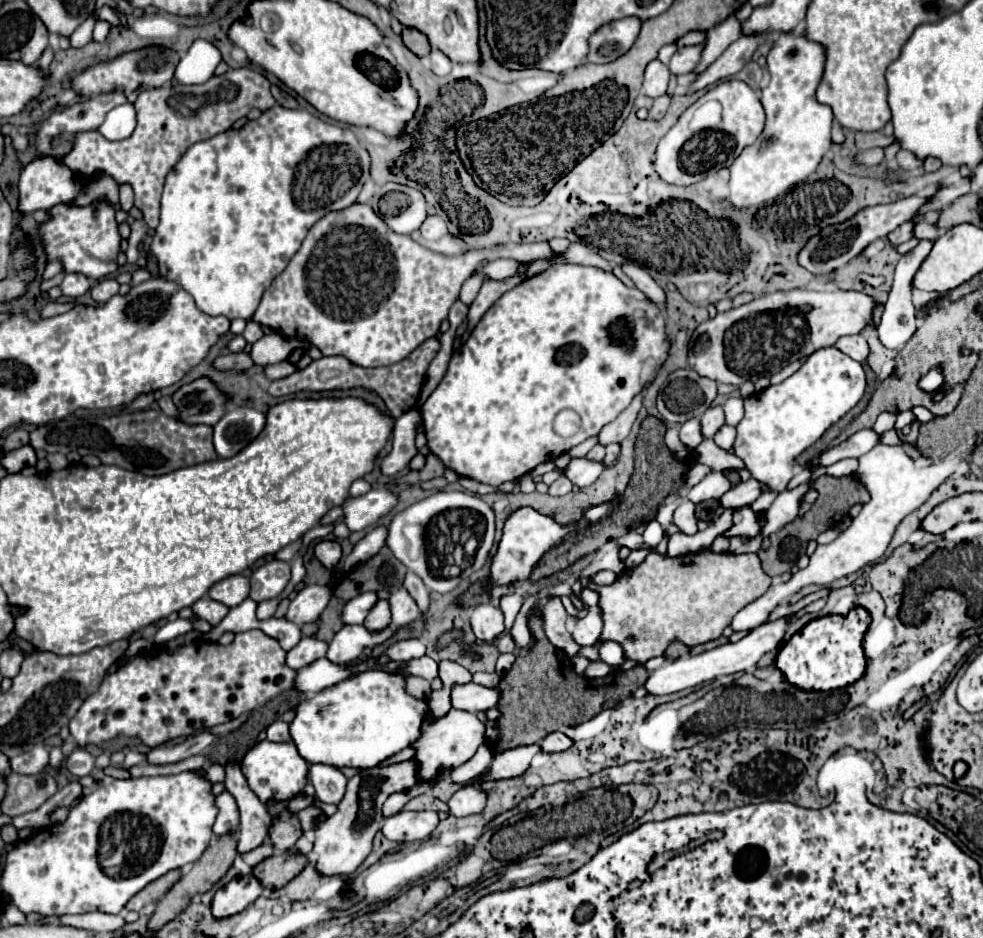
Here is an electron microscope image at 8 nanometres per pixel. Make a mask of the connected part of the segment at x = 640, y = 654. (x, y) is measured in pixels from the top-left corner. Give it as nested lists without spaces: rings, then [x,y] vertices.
[[[656,551],[648,553],[648,557],[632,569],[624,569],[616,581],[608,587],[598,587],[590,583],[592,589],[600,595],[600,607],[604,617],[604,631],[600,641],[612,639],[618,641],[624,647],[624,653],[628,659],[634,659],[638,663],[648,661],[650,657],[664,655],[670,641],[678,639],[686,643],[688,647],[702,645],[710,639],[718,639],[724,631],[724,627],[730,625],[732,617],[748,603],[756,601],[760,595],[766,593],[770,587],[770,577],[762,571],[760,559],[756,553],[688,553],[680,557],[668,557],[660,555]]]

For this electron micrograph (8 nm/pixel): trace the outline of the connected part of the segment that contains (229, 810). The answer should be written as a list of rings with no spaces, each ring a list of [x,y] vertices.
[[[224,791],[222,795],[216,797],[218,805],[218,817],[214,823],[214,835],[224,835],[224,833],[236,833],[238,831],[238,807],[234,803],[234,797]]]

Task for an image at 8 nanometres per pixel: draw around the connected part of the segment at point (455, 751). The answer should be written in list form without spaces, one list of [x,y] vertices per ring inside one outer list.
[[[450,709],[450,713],[436,723],[424,721],[424,733],[420,735],[420,741],[412,745],[416,749],[416,761],[420,761],[420,779],[432,779],[440,769],[446,767],[458,767],[464,761],[468,761],[478,745],[484,743],[484,723],[474,713],[464,713],[458,709]]]

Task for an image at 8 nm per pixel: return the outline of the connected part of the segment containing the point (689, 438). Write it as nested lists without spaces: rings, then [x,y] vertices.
[[[690,419],[680,427],[680,441],[690,449],[696,449],[704,441],[698,419]]]

